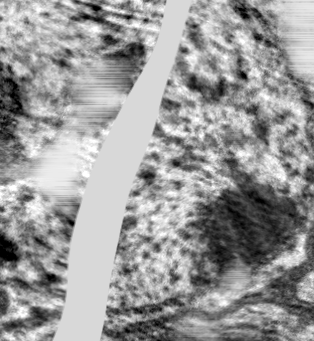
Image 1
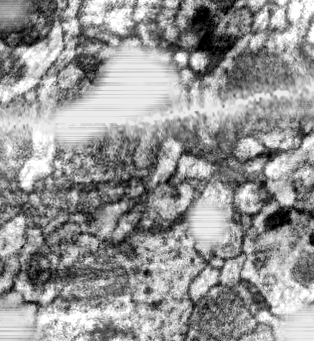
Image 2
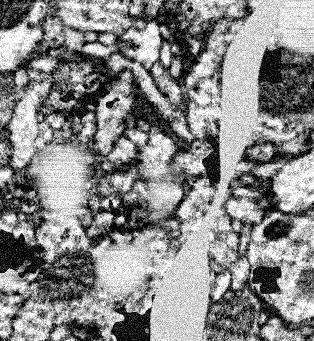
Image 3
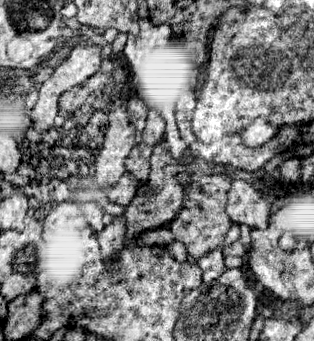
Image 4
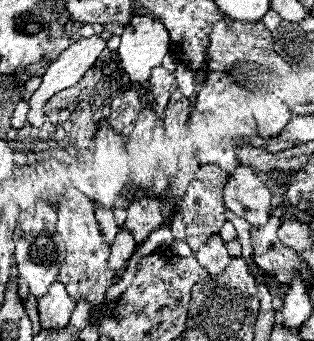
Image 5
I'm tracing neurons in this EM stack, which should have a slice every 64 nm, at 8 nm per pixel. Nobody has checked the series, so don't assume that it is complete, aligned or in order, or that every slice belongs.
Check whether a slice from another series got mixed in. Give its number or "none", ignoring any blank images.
1

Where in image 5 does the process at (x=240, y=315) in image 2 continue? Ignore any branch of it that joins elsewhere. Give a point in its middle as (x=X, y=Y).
(x=222, y=320)

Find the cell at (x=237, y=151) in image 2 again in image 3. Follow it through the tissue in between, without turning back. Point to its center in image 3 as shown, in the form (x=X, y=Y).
(x=260, y=153)

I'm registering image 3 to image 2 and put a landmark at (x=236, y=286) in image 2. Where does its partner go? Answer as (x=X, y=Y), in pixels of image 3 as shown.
(x=245, y=296)

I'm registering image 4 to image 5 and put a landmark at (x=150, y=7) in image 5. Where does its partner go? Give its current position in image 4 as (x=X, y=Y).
(x=152, y=10)

